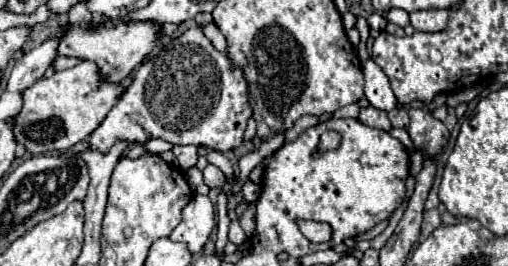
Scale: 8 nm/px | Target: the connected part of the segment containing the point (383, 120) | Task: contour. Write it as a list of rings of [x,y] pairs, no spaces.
[[[365,107],[361,109],[359,113],[359,121],[369,125],[369,127],[377,127],[377,129],[383,129],[383,131],[391,131],[391,121],[387,117],[387,111],[381,111],[381,109],[375,109],[375,107]]]

